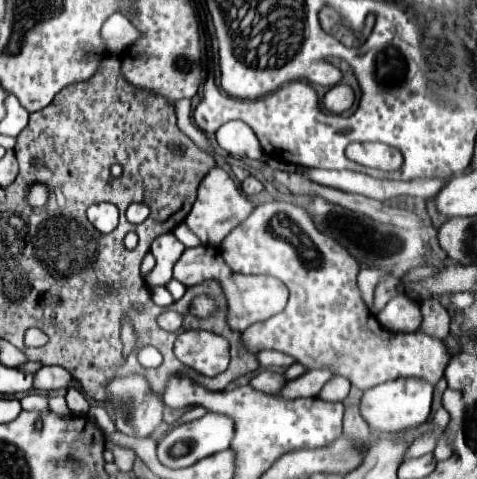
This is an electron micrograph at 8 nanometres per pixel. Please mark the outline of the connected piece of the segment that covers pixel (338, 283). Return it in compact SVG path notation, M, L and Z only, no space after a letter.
M270 201L270 203L256 205L250 217L244 219L244 223L240 223L236 229L232 229L226 235L226 239L220 245L220 253L232 271L244 275L248 273L248 275L276 277L290 291L288 305L282 313L274 315L270 321L256 323L256 329L244 331L244 343L250 349L254 351L276 349L288 353L296 357L296 361L302 363L306 369L330 367L336 375L350 379L350 383L362 391L398 377L420 377L430 381L432 385L436 385L442 379L444 369L450 361L444 343L420 331L416 333L384 331L376 321L376 317L364 305L360 291L356 287L356 275L358 275L356 259L334 239L322 235L302 207L286 201L276 201L276 203Z

